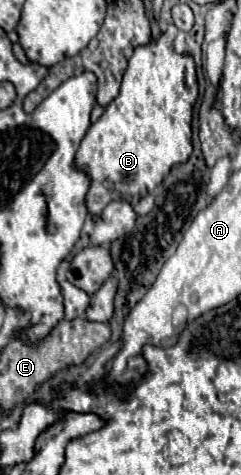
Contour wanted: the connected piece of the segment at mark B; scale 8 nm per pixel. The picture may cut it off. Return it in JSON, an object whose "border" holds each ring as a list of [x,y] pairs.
{"border":[[[169,24],[165,32],[157,40],[151,40],[145,46],[137,46],[135,54],[129,60],[129,66],[123,74],[119,96],[105,108],[103,116],[91,124],[87,130],[79,152],[77,152],[77,168],[89,172],[91,188],[87,194],[87,210],[97,216],[109,202],[123,200],[135,206],[141,198],[151,194],[157,184],[165,180],[173,166],[189,160],[191,146],[191,122],[193,122],[193,106],[199,98],[199,84],[195,74],[195,60],[191,54],[179,54],[173,48],[173,38],[177,36],[177,26]]]}

